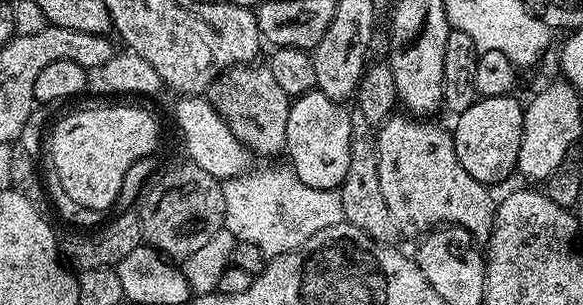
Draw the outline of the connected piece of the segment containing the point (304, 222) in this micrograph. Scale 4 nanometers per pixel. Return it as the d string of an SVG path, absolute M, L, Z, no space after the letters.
M282 166L254 170L222 182L226 209L224 228L232 232L235 240L256 244L256 248L267 256L298 250L300 244L316 236L316 232L344 221L342 195L338 190L308 188L308 184L304 184L293 170Z

